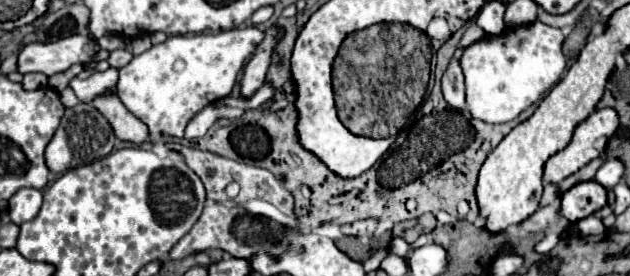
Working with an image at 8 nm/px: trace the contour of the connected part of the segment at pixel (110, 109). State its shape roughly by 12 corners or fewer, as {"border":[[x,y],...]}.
{"border":[[117,96],[95,98],[119,140],[149,142],[149,128]]}

